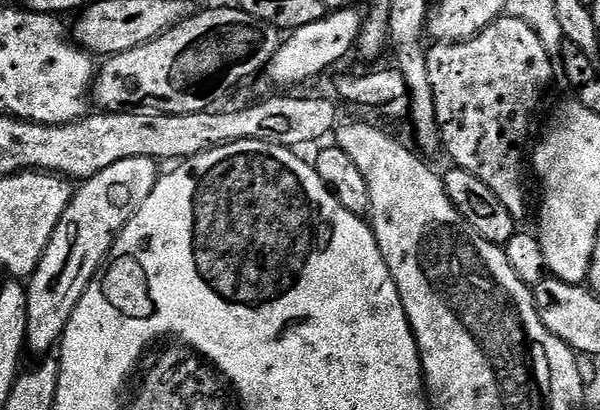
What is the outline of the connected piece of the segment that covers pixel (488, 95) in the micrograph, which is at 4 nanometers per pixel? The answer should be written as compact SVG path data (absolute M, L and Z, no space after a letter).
M501 16L495 18L493 22L482 32L478 32L472 38L467 38L465 42L436 42L427 47L428 67L430 68L430 88L434 88L434 108L438 116L440 125L440 140L442 143L443 153L452 157L451 165L453 167L470 172L470 176L478 176L498 200L502 200L502 205L511 212L518 220L523 219L523 214L528 210L528 190L524 187L524 166L526 170L526 150L524 154L524 145L528 142L528 133L532 130L532 117L536 114L536 109L540 106L540 101L544 98L544 93L548 90L548 85L552 82L552 58L553 55L542 44L538 32L530 28L530 24L525 24L517 18Z

